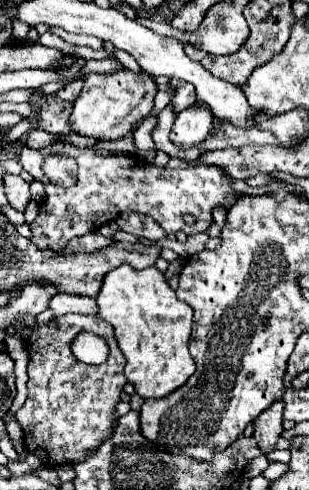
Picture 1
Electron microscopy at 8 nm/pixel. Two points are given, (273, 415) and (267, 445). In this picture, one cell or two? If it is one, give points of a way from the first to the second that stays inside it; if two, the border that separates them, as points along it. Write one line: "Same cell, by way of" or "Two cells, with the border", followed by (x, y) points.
Same cell, by way of (271, 430)

